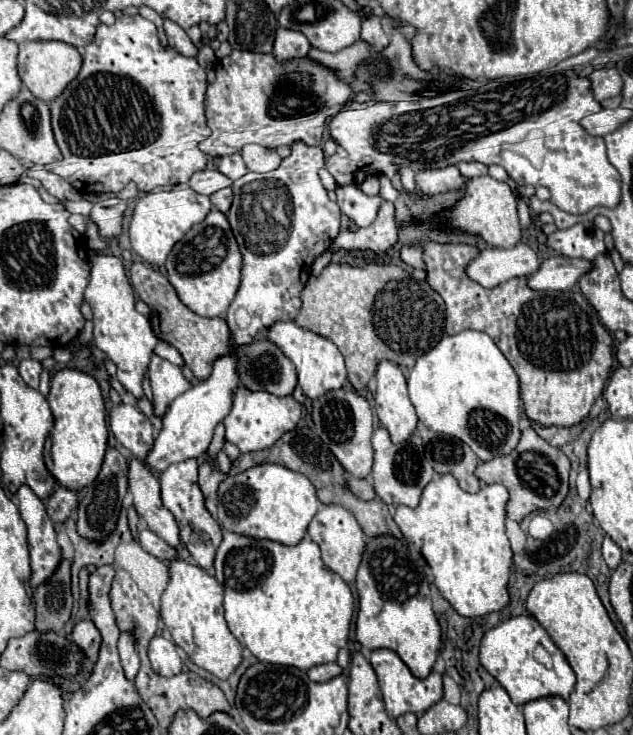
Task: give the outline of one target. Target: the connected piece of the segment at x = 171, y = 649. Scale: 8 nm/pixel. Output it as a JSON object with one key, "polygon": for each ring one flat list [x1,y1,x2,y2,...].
{"polygon":[[154,636,148,646,148,658,152,670,160,676,176,676,182,670,182,660,176,652,176,644,164,636]]}

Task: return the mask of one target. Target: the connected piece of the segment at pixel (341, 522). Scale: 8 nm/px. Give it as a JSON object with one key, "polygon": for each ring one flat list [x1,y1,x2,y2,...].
{"polygon":[[322,506,316,516,312,518,310,526,308,526,308,536,320,546,322,550,322,560,324,564,340,574,340,578,346,582,346,584,354,584,354,578,356,578,356,570,362,562,362,556,364,556,364,550,366,550,366,536,362,532,362,528,358,526,356,518,342,506]]}

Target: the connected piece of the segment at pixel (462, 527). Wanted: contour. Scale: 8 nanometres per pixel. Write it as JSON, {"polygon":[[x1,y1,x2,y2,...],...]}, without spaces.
{"polygon":[[446,474,446,476,436,476,424,488,420,504,416,508,408,508,408,506,396,508,394,522,402,530,404,538,426,558,436,588,460,616,468,616,468,618,486,616,490,612,502,610,510,600,508,580,510,580,510,568,514,564,512,560,514,554,506,538,506,526,504,526,506,504,508,504,508,490,502,484,490,484,480,488,476,494,470,494,458,486,454,476]]}

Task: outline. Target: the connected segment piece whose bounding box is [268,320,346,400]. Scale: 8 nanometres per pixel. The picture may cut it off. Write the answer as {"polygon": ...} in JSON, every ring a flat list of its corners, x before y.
{"polygon":[[288,320,288,322,274,322,268,328,268,340,272,344,276,344,286,358,292,360,292,364,296,366,298,372,298,384,302,386,304,394,308,398,320,398,324,394,328,394,330,390,340,390,346,384,346,368,344,368,344,358,340,354,340,350,336,348,336,344,332,344,328,338,322,338,310,330,300,328,296,322]]}

